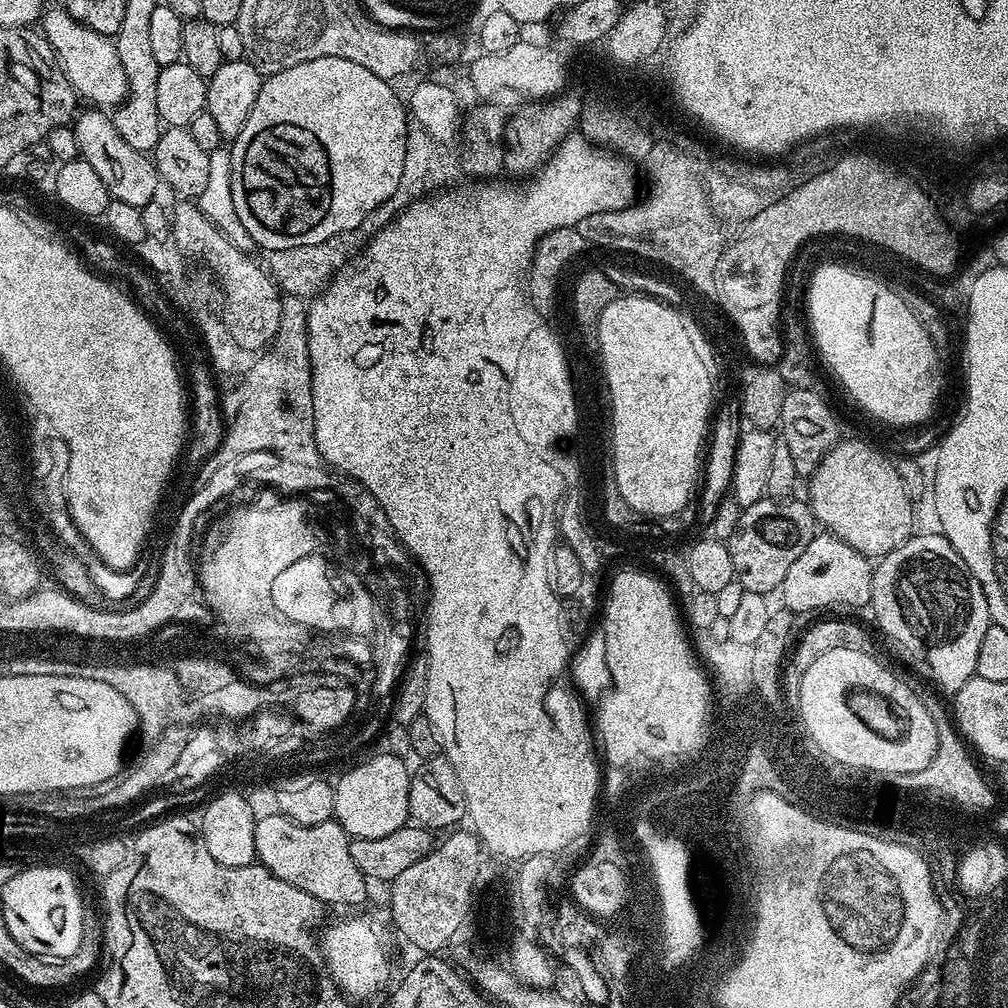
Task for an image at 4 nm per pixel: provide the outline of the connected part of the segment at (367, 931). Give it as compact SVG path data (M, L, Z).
M356 916L330 924L323 929L324 936L322 932L322 951L336 987L356 1002L368 1000L371 996L379 997L385 991L384 983L388 980L388 952L384 949L379 934L366 921L359 920Z

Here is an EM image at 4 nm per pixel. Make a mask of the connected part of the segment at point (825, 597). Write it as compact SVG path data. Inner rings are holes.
M831 534L813 535L810 546L802 550L802 555L790 565L786 578L780 583L778 596L784 599L783 607L793 614L799 612L816 612L819 608L860 608L872 603L872 569L873 561L846 542Z

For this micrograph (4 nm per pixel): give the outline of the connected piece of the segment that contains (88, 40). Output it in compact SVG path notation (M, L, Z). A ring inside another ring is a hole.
M62 6L49 7L42 16L42 34L50 42L60 68L81 101L89 100L92 106L115 106L128 97L126 70L118 58L115 43L109 37L90 30L74 19Z

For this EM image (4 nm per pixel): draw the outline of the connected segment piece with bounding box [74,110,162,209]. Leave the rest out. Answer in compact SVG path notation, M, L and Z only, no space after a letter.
M104 110L81 111L75 117L74 127L78 138L79 159L90 162L102 182L106 182L109 197L118 202L127 202L129 206L142 209L150 201L157 199L156 191L162 188L160 175L151 155L133 150L114 130L112 117Z

